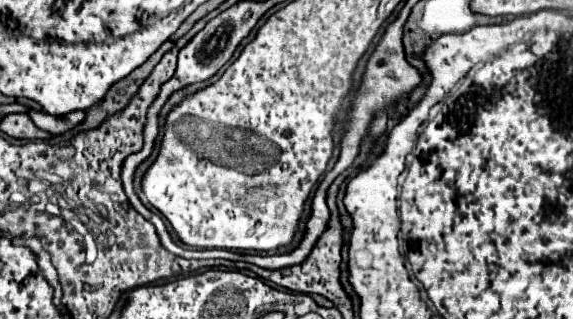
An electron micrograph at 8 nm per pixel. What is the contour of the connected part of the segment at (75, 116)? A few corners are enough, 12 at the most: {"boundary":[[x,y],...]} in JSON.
{"boundary":[[31,109],[29,117],[47,133],[65,133],[81,123],[85,113],[71,111],[65,117]]}

